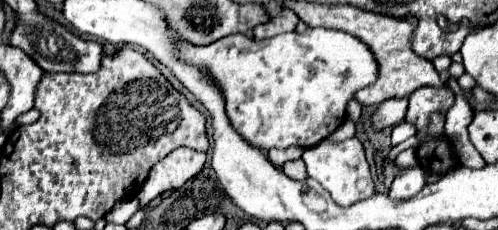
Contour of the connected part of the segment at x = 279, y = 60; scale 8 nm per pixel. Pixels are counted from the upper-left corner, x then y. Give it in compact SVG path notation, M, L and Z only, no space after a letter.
M330 27L306 29L304 33L282 33L270 39L256 41L242 33L228 35L210 45L198 47L178 37L174 45L180 49L180 61L204 69L212 83L220 89L226 105L226 117L236 133L250 145L268 151L272 147L312 147L334 133L346 119L346 107L354 99L354 93L372 85L378 79L378 63L370 47L358 37Z

